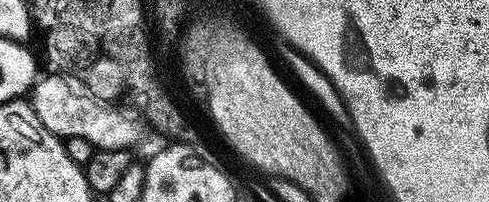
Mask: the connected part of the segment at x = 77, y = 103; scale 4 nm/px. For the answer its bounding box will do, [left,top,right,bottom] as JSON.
[31,73,145,150]

